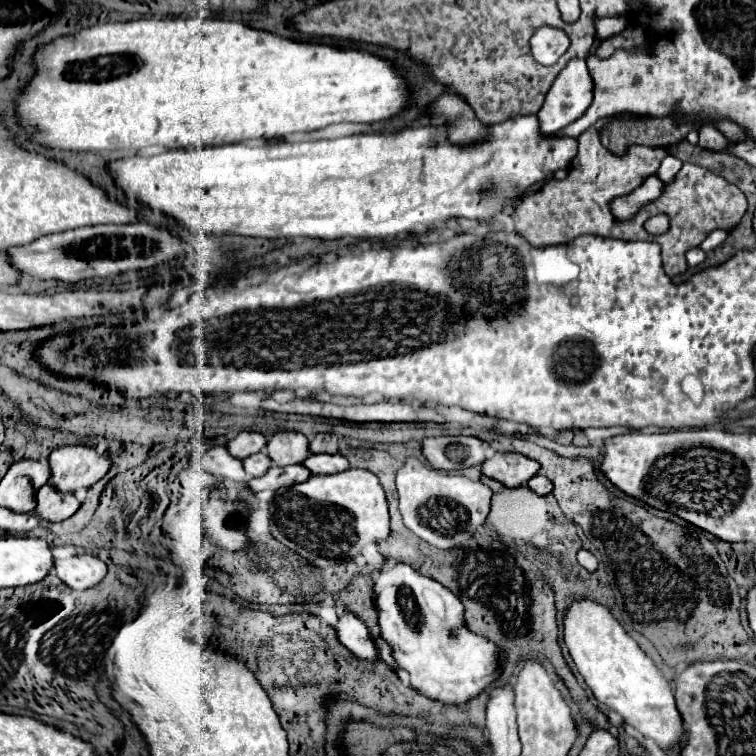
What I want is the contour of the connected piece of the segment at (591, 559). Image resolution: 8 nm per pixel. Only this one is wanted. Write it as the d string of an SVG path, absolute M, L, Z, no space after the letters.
M579 550L577 560L579 560L579 564L581 564L585 570L589 570L589 572L595 572L595 570L597 570L597 558L595 558L591 552Z

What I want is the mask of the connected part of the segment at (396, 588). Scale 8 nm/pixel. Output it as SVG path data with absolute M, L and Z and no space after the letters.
M397 564L393 570L383 570L375 578L375 606L379 612L381 636L389 642L395 662L411 674L411 688L419 694L439 700L443 704L467 704L467 700L477 698L485 688L489 688L501 676L501 662L505 660L505 652L493 644L489 638L475 634L467 628L463 620L465 606L463 602L443 584L433 578L421 576L407 564Z

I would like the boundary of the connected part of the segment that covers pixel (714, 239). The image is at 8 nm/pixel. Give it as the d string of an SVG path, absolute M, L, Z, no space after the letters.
M713 230L713 234L709 234L709 236L705 238L705 242L701 244L701 248L703 248L705 252L711 252L711 250L715 250L717 246L721 246L721 244L725 242L725 234L727 234L725 230Z

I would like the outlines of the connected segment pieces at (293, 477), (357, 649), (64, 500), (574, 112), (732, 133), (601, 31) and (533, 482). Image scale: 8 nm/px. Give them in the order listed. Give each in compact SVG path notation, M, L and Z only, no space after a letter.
M293 464L293 466L285 466L285 468L271 466L265 476L253 478L247 484L253 492L261 492L261 490L279 490L279 488L299 484L309 478L311 478L311 472L307 472L307 468L303 468L303 464Z
M345 612L339 618L337 634L339 634L339 640L343 642L343 646L347 646L347 650L353 652L355 656L359 656L361 660L367 660L367 662L377 662L379 660L377 648L371 640L369 630L351 612Z
M45 484L37 492L35 514L47 522L63 522L79 510L81 502L71 492L55 492L51 484Z
M571 60L557 76L545 96L543 108L537 112L541 130L555 134L575 122L591 106L593 92L589 90L589 72L585 60Z
M729 120L719 122L719 124L717 124L717 128L719 128L725 136L729 136L729 138L733 138L733 140L743 140L743 138L745 138L745 136L743 136L743 132L741 132L741 128L739 128L737 124L729 122Z
M625 16L601 18L601 20L597 20L595 28L597 28L597 36L599 36L601 40L605 40L605 38L611 38L611 36L623 32L623 28L627 28L627 20L625 20Z
M533 476L529 482L527 482L527 486L535 492L535 494L539 494L539 496L543 496L543 494L549 494L551 490L553 490L553 484L551 484L551 480L547 480L545 476Z

